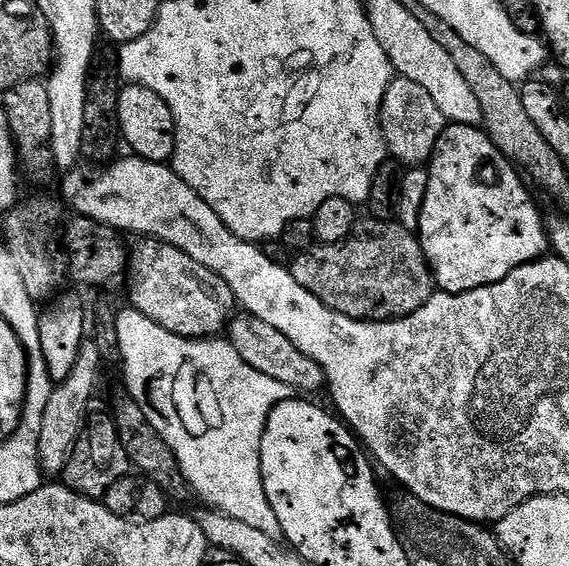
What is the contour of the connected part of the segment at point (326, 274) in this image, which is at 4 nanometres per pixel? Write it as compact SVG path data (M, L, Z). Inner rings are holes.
M359 218L354 224L354 232L342 243L323 243L315 245L309 251L293 256L294 263L289 264L292 277L312 293L319 301L325 299L423 299L429 301L435 294L436 284L430 273L430 262L422 248L422 240L413 231L403 227L397 221Z

